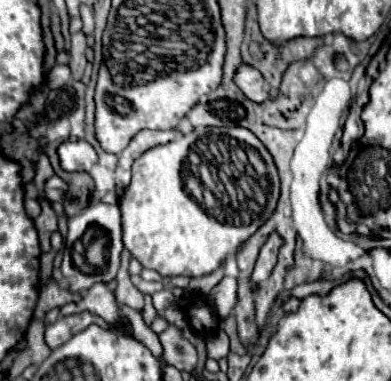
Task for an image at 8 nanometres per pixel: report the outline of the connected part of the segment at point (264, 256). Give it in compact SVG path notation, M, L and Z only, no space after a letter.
M272 233L268 237L268 241L264 243L264 247L260 249L258 261L256 261L256 265L252 269L252 275L250 275L250 281L254 285L258 285L258 283L262 283L262 281L266 281L270 277L270 273L272 273L272 269L276 265L276 255L278 255L280 245L282 245L282 239L276 233Z

